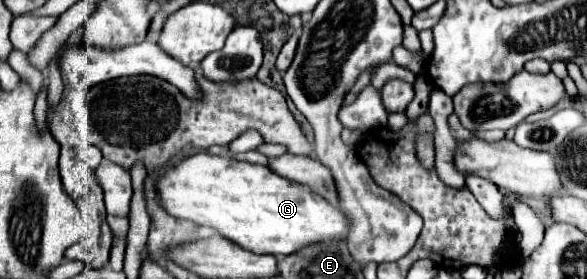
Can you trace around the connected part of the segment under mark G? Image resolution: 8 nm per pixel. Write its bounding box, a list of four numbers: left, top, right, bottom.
[158,151,348,257]

